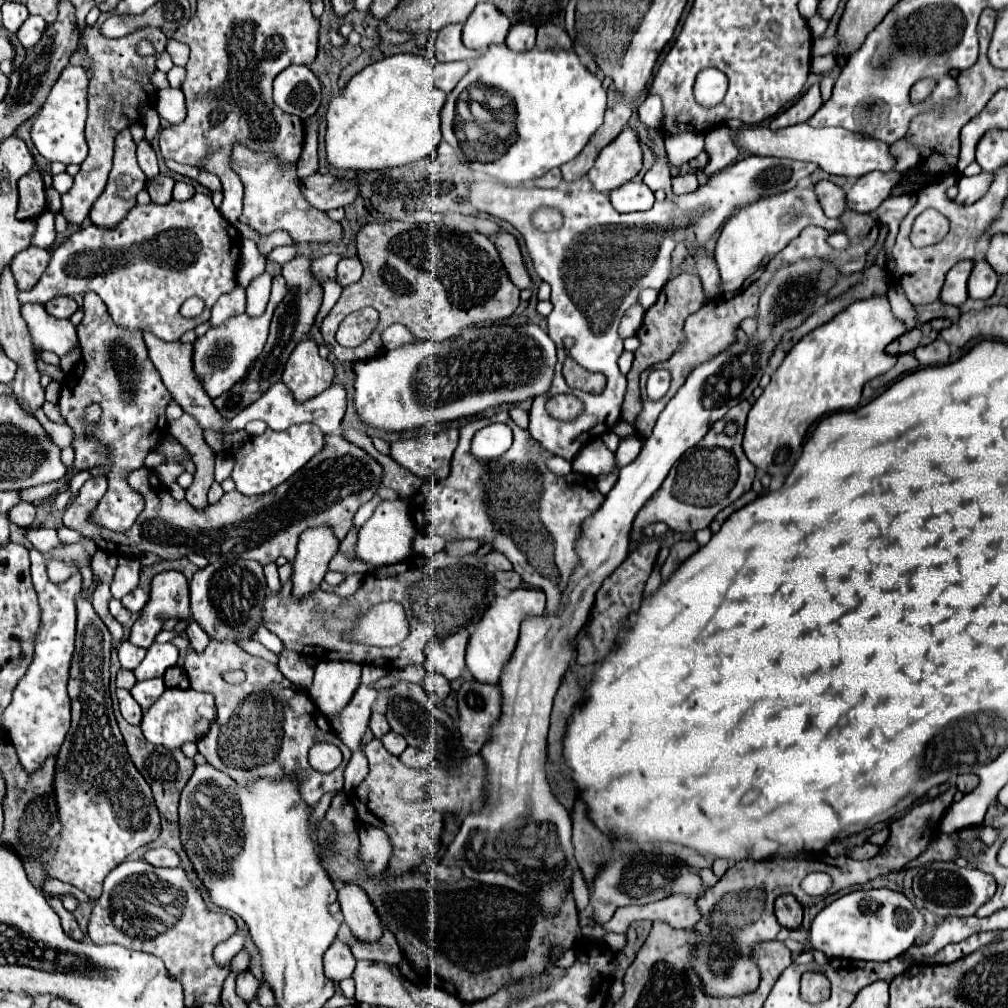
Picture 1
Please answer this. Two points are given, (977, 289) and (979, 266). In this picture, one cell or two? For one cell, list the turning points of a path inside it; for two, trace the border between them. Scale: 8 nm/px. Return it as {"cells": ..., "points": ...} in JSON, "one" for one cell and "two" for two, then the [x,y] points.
{"cells":"one","points":[[980,278]]}

